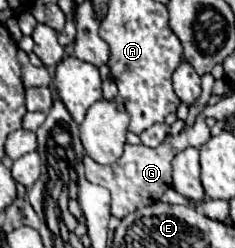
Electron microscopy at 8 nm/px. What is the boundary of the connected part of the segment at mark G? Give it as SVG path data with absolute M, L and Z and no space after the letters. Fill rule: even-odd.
M200 113L196 117L194 127L182 129L180 135L176 135L176 137L168 135L164 139L164 143L160 147L156 147L156 149L144 147L142 143L140 145L126 145L124 147L124 155L114 165L98 165L90 157L84 157L86 179L90 183L106 187L112 193L112 215L116 215L116 217L122 219L128 213L132 213L132 211L136 211L140 207L152 205L152 203L156 203L160 199L160 195L172 185L172 159L180 151L184 151L186 147L200 149L210 139L210 129L208 129L208 125L206 125L204 119L206 117Z

